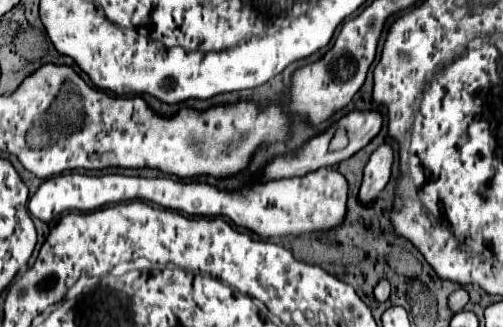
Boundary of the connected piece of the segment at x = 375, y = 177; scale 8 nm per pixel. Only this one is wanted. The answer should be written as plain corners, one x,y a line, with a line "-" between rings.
383,144
371,154
365,166
363,184
359,190
361,202
371,202
379,196
379,192
385,188
385,184
391,178
391,166
393,166
393,148
389,144

